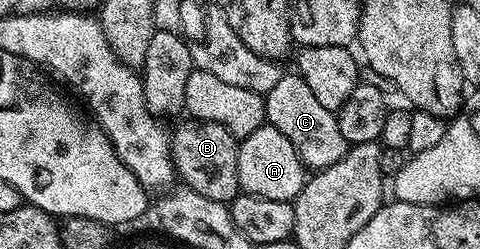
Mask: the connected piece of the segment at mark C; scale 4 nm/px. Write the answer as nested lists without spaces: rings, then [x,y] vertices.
[[[295,73],[281,74],[278,85],[270,89],[264,96],[264,117],[267,126],[278,129],[290,145],[298,153],[309,172],[315,173],[334,165],[334,161],[341,159],[347,152],[350,144],[342,137],[342,129],[338,129],[336,112],[324,108],[314,97],[306,81]]]

